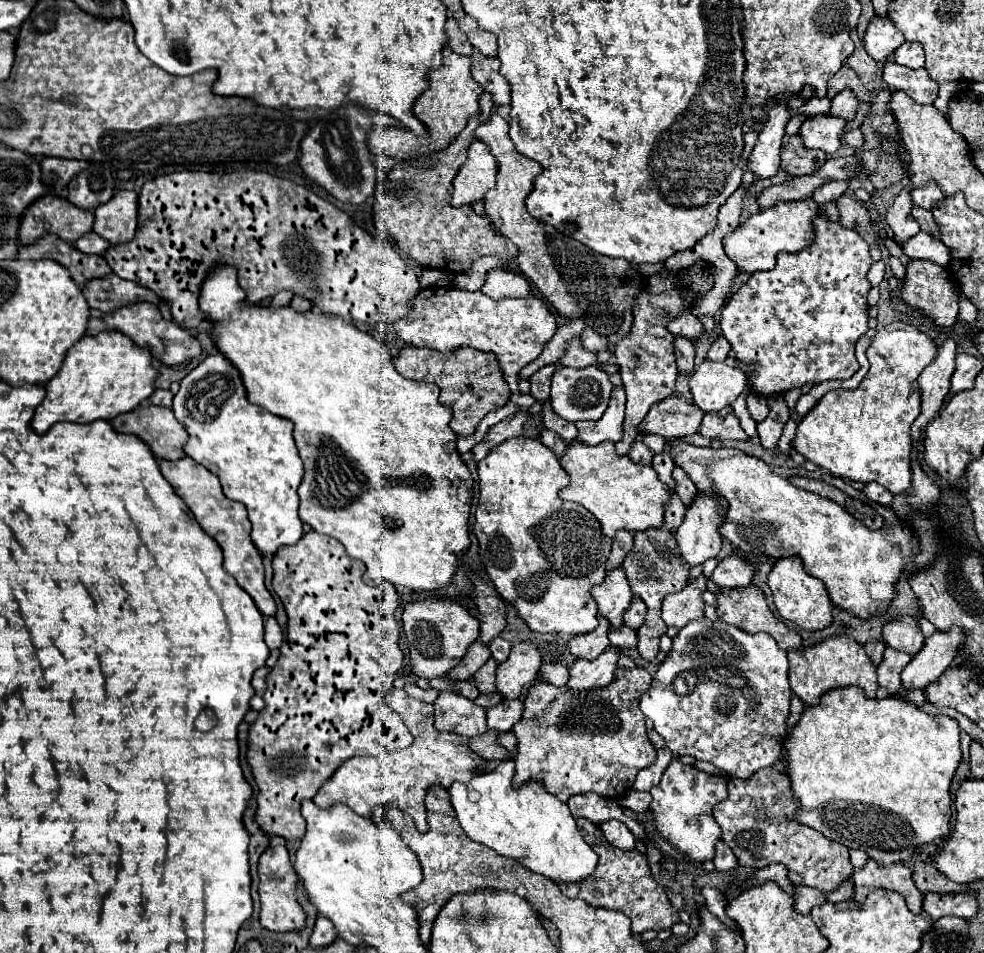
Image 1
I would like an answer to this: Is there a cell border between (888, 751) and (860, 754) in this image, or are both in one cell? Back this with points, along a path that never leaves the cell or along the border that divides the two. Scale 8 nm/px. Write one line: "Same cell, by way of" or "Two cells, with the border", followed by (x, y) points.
Same cell, by way of (874, 756)

